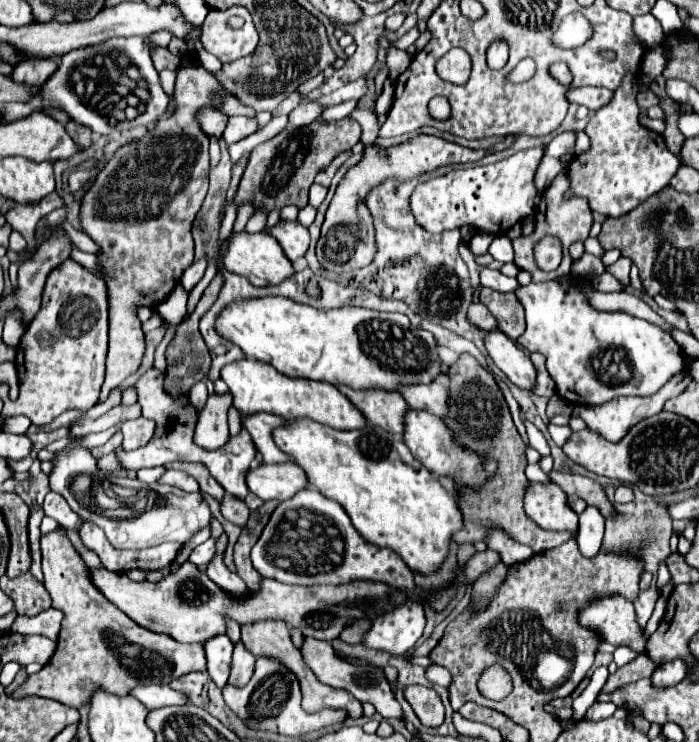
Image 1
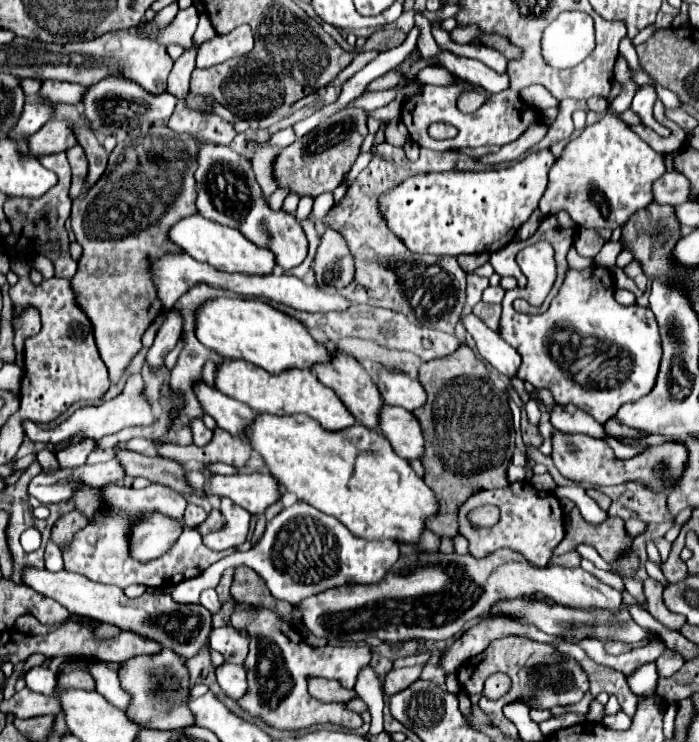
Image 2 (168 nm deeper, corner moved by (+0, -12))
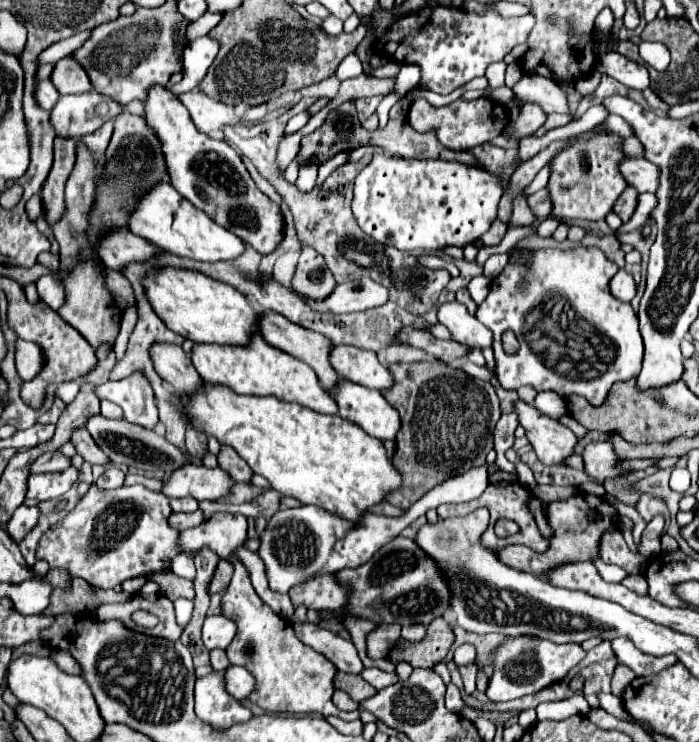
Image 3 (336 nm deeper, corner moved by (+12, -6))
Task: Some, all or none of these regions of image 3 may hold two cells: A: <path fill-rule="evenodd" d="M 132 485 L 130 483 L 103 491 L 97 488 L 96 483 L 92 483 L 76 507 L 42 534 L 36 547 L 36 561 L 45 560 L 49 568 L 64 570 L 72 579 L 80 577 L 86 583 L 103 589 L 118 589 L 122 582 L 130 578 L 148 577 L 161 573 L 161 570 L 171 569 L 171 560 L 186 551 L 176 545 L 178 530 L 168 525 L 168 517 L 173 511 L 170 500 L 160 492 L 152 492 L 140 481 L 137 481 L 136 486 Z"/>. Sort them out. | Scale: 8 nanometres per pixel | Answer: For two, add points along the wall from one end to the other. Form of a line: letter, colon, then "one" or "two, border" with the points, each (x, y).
A: one

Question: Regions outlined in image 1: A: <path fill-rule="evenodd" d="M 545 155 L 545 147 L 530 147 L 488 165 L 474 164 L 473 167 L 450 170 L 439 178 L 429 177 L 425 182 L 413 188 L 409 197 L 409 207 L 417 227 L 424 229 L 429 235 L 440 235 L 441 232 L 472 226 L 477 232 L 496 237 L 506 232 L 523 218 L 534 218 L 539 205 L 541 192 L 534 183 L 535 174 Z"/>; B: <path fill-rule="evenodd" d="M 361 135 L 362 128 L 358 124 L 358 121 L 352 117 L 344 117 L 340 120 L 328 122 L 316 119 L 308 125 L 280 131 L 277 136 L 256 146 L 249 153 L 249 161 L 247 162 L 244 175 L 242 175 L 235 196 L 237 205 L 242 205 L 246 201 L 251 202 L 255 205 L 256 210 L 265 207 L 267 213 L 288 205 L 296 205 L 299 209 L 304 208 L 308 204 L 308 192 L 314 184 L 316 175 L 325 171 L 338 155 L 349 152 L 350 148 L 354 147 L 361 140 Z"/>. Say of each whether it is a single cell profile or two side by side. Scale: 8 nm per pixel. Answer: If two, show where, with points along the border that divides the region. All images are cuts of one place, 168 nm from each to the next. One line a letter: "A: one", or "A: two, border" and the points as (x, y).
A: one
B: one

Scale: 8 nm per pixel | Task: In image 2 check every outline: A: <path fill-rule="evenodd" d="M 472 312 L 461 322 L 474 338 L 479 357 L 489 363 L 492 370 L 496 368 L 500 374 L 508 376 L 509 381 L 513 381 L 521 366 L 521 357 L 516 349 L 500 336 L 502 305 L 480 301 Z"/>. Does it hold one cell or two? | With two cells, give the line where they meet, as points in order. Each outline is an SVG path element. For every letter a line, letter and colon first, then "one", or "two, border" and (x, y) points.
A: two, border (472, 313), (485, 323), (498, 332)

